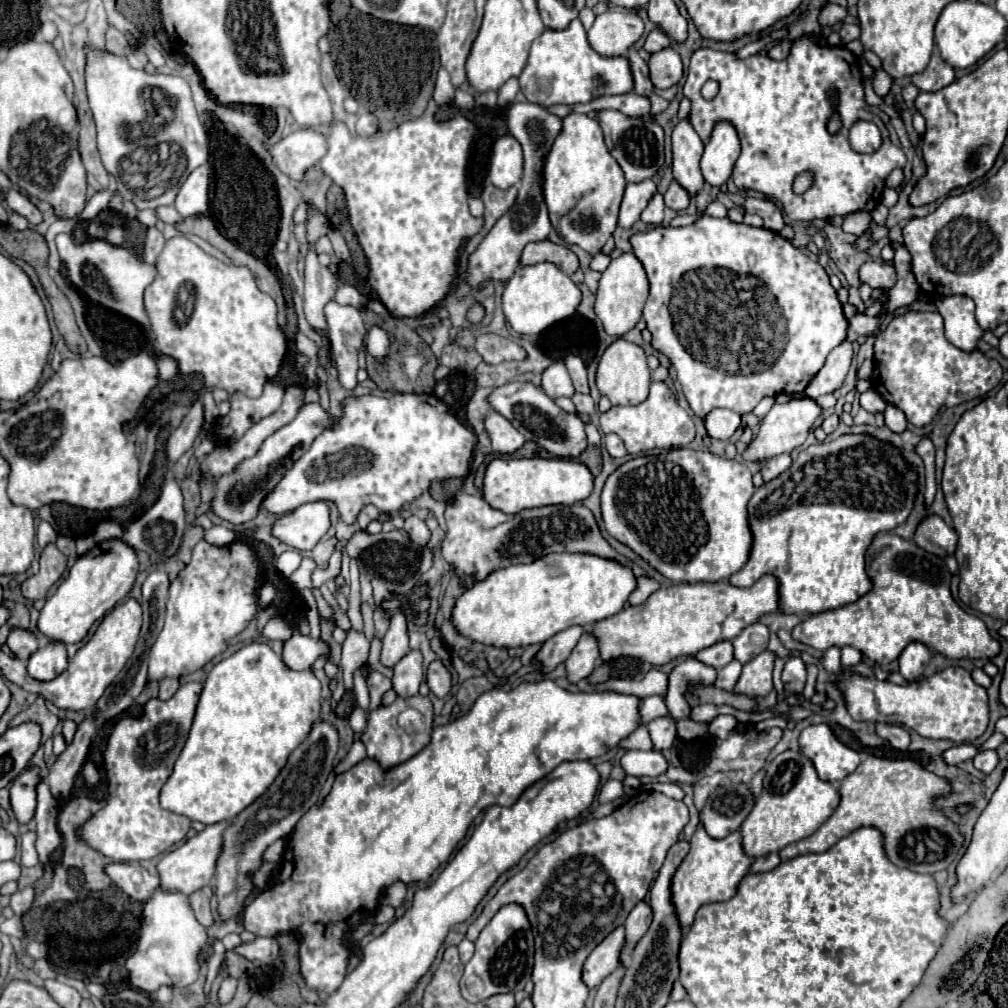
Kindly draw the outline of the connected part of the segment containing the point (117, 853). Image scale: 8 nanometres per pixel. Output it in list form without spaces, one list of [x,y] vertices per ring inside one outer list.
[[[186,683],[168,701],[150,699],[140,719],[124,717],[116,723],[104,753],[108,803],[82,827],[82,839],[112,861],[152,859],[186,837],[190,819],[162,809],[158,793],[186,743],[200,691],[200,683]]]

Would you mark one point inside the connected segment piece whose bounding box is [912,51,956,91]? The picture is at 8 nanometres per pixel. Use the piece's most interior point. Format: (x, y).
(938, 74)

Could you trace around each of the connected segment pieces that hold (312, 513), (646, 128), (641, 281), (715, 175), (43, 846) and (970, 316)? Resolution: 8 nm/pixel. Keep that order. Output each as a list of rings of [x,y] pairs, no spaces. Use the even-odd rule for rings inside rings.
[[[314,501],[278,517],[272,525],[272,535],[286,545],[306,545],[306,549],[312,549],[328,529],[328,505]]]
[[[600,111],[598,121],[604,129],[606,145],[622,167],[628,183],[640,183],[644,179],[650,179],[664,165],[664,131],[658,123],[648,123],[638,117],[626,117],[620,111]]]
[[[632,251],[622,253],[618,259],[612,259],[608,269],[602,273],[594,305],[594,311],[604,325],[604,331],[614,337],[622,337],[624,333],[628,333],[640,321],[646,297],[648,297],[648,279],[640,259]]]
[[[718,121],[712,129],[702,153],[702,175],[710,185],[720,187],[732,175],[734,163],[740,155],[740,139],[730,121]]]
[[[40,781],[38,785],[38,807],[34,819],[36,819],[36,851],[40,863],[46,863],[50,853],[62,843],[62,837],[56,827],[58,803],[44,781]]]
[[[964,295],[942,297],[936,301],[936,309],[946,323],[946,339],[964,351],[976,349],[982,329],[974,319],[974,301]]]

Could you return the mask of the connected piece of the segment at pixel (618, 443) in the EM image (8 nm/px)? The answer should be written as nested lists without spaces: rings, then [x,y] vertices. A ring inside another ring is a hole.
[[[614,433],[606,435],[604,443],[606,443],[606,449],[608,449],[608,453],[610,453],[612,457],[624,457],[624,455],[626,455],[624,443],[622,443],[622,439],[620,439],[618,435],[614,435]]]

